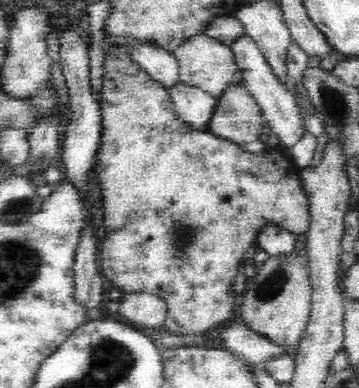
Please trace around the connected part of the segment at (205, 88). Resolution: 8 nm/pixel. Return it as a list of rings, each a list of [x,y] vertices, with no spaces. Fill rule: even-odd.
[[[207,35],[191,37],[172,54],[179,64],[179,82],[202,89],[203,92],[219,101],[226,89],[233,83],[238,71],[233,50]]]

